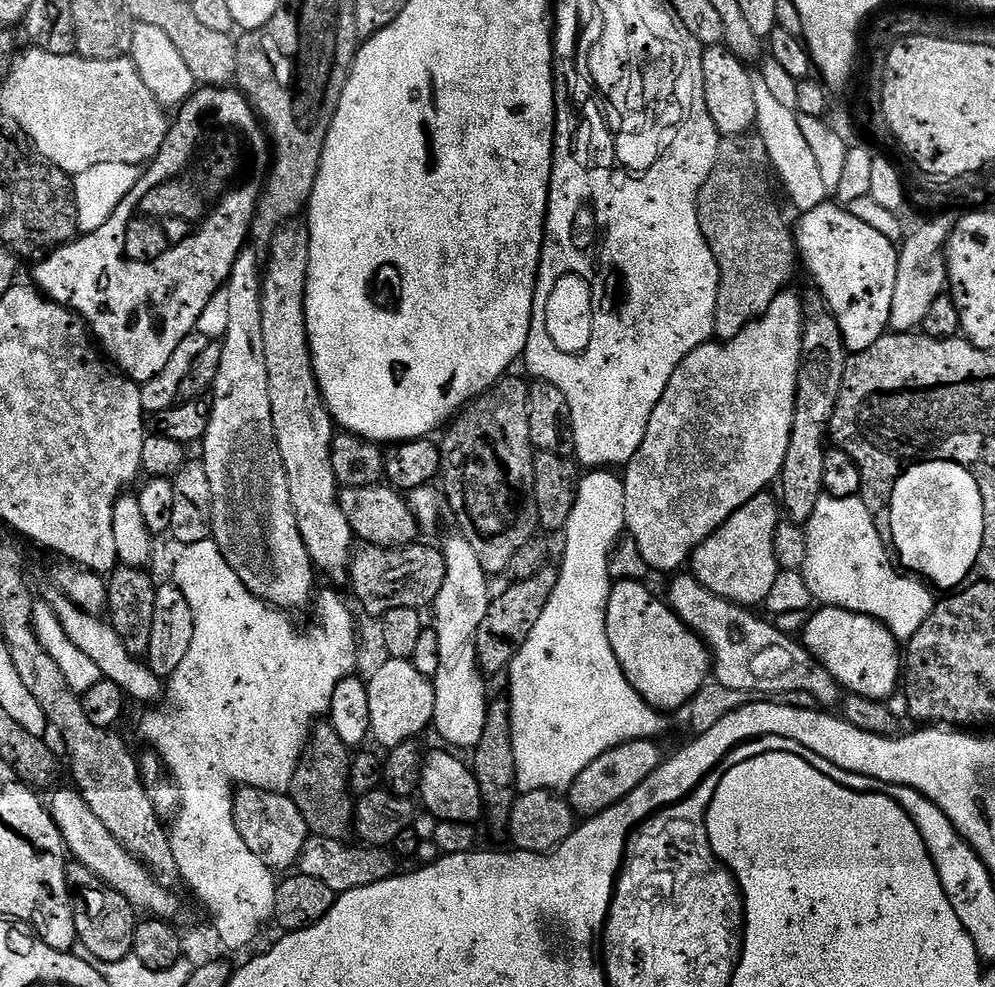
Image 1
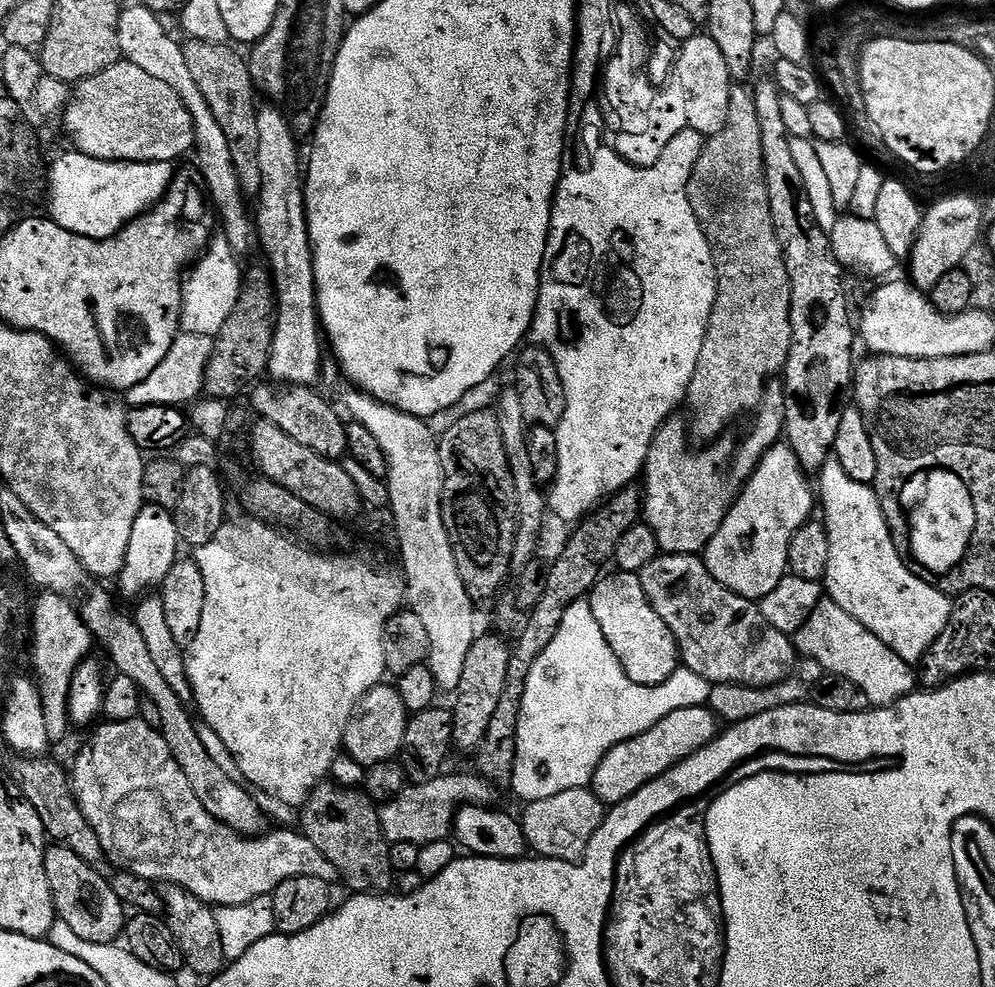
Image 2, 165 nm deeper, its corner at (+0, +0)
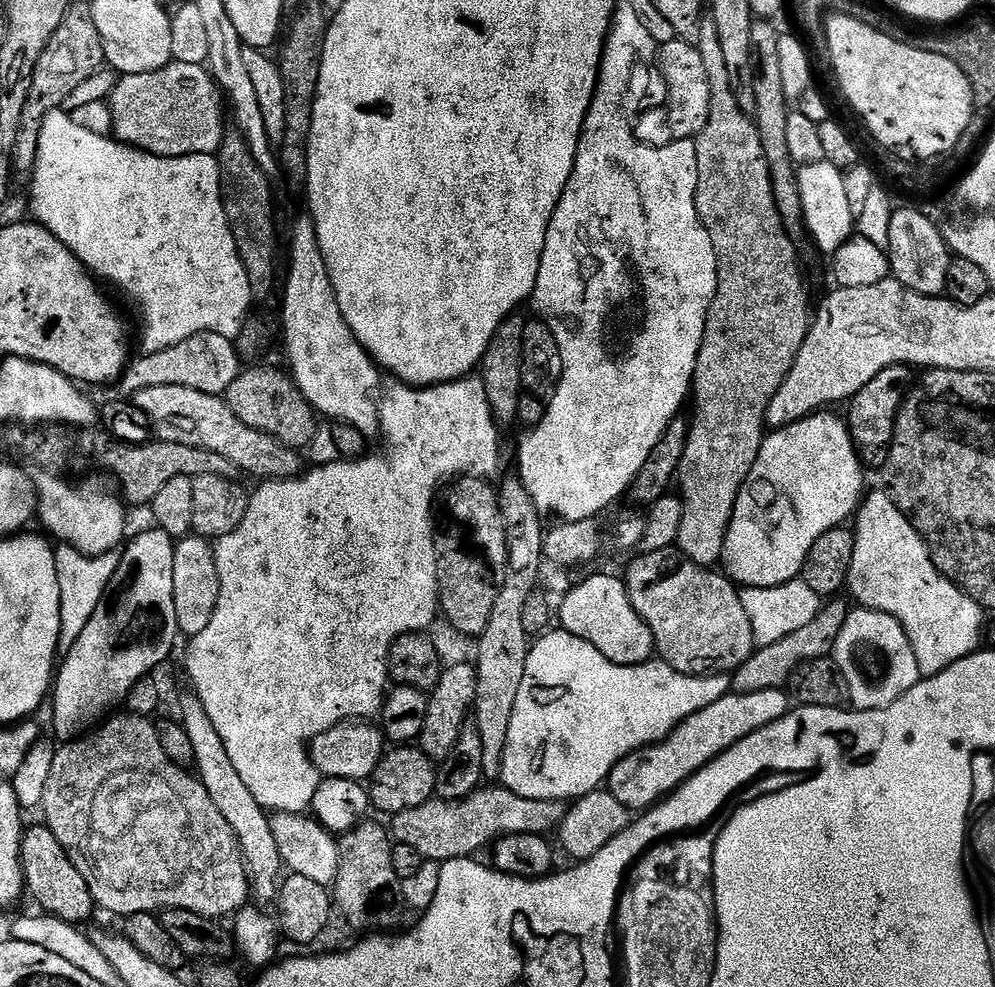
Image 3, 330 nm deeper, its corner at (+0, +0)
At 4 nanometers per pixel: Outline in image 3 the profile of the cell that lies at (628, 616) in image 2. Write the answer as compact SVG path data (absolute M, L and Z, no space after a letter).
M588 576L581 584L574 585L565 594L560 608L558 604L558 624L563 631L589 640L606 658L610 658L610 662L615 664L630 668L634 664L646 664L653 659L656 643L652 637L652 631L650 626L646 626L644 619L636 613L632 603L628 601L628 586L621 577L619 580L616 576Z

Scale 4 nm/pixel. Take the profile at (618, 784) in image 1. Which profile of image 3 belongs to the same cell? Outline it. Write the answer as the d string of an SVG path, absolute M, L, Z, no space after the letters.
M784 688L758 690L754 694L732 692L718 698L718 702L710 702L706 710L690 714L690 718L682 721L664 740L648 744L622 758L622 762L618 762L608 775L606 791L614 794L614 798L618 798L618 802L622 802L629 813L643 814L671 796L681 784L698 774L698 770L702 770L711 760L730 750L730 746L770 726L770 722L778 722L778 718L782 718L788 711L790 697Z

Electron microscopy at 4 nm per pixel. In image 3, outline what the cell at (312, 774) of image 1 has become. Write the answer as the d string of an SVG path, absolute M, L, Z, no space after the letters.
M361 822L339 837L341 864L334 883L334 904L344 920L360 934L384 934L400 920L400 879L394 874L393 839L380 824Z

